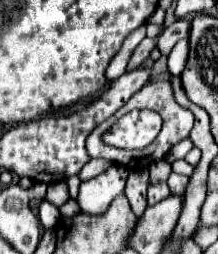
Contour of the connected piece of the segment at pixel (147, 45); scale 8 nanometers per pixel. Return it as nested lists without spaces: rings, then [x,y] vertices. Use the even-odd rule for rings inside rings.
[[[145,38],[137,48],[135,48],[135,52],[133,52],[133,56],[131,56],[131,60],[129,60],[129,66],[127,66],[127,72],[131,72],[131,70],[135,70],[135,68],[139,68],[147,58],[149,58],[149,54],[151,54],[151,50],[155,48],[155,42],[157,42],[157,38]]]

